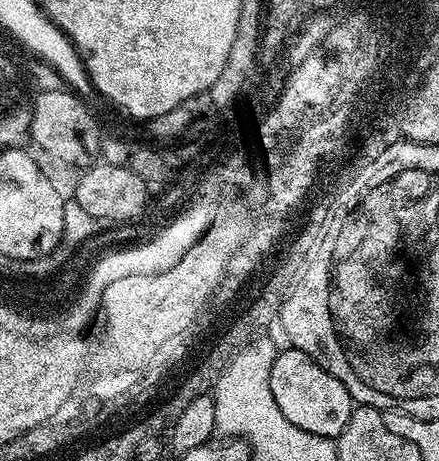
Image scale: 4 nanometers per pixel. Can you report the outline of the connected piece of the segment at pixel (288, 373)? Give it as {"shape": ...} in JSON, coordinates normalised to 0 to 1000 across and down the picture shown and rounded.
{"shape":[[[658,751],[651,757],[651,764],[633,761],[613,822],[617,850],[626,855],[636,885],[658,913],[702,937],[752,950],[774,946],[809,883],[804,859],[781,837],[781,829],[772,829],[772,820],[756,816],[736,792],[720,790],[679,755]]]}

